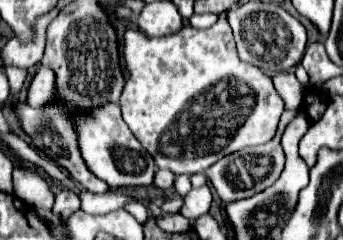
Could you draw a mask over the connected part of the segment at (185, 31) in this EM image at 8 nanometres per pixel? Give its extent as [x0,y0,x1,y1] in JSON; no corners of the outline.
[119,16,285,176]

